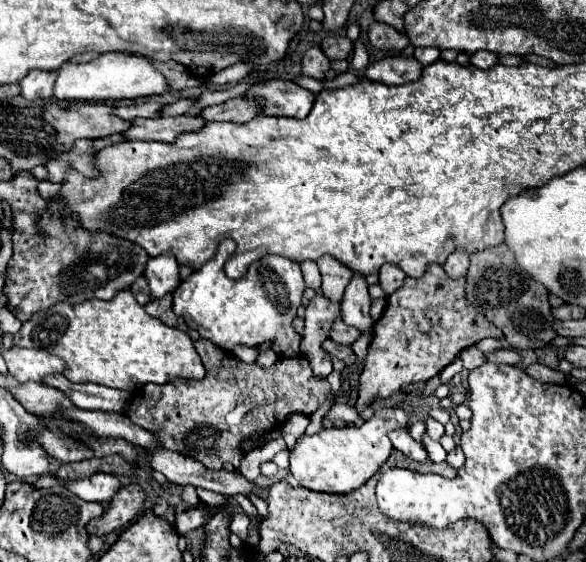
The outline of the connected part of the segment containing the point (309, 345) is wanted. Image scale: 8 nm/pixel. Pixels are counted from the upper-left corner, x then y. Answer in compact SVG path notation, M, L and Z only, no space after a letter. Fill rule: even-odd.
M321 291L309 301L305 309L305 331L301 339L301 355L309 359L313 373L327 377L333 371L329 355L321 349L321 343L329 337L333 321L341 317L341 303L327 299Z

